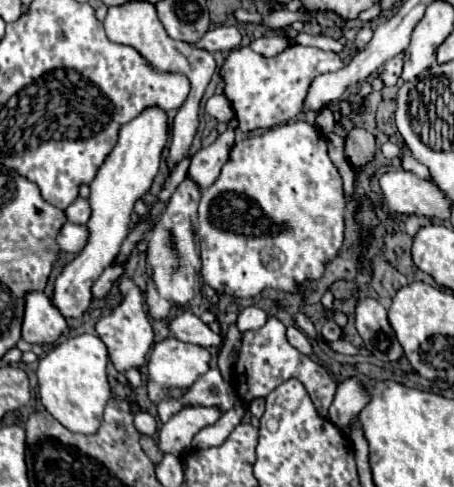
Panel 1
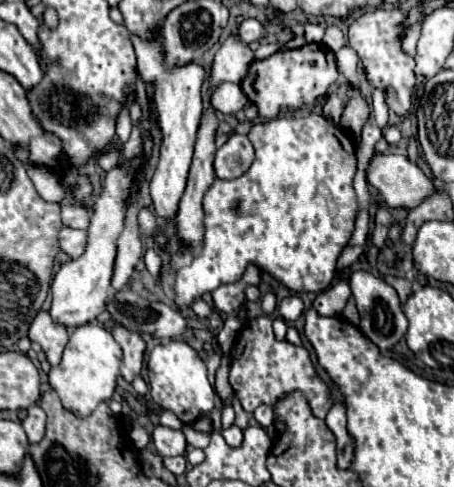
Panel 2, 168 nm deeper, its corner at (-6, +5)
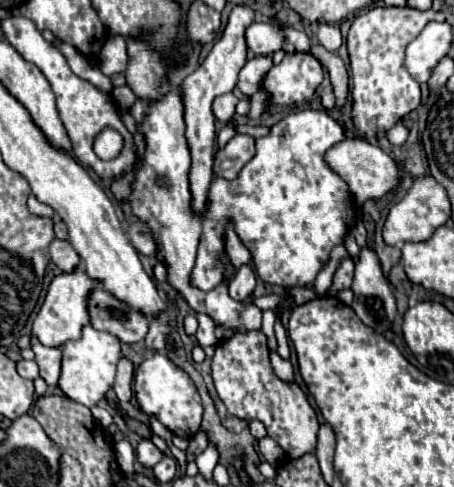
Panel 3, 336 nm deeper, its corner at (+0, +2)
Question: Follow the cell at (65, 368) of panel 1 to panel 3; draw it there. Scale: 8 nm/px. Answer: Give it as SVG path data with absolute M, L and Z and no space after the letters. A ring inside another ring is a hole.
M87 324L83 328L81 340L69 340L65 346L61 346L61 352L63 352L63 368L61 368L59 388L71 400L87 408L95 406L115 380L115 368L121 358L121 340L109 332L95 330L93 326Z

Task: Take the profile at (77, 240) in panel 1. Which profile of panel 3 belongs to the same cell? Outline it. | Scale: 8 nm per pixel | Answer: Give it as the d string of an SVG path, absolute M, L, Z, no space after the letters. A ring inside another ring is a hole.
M55 238L51 242L49 252L51 252L51 260L61 268L61 272L73 272L81 264L79 254L73 250L73 246L67 240Z

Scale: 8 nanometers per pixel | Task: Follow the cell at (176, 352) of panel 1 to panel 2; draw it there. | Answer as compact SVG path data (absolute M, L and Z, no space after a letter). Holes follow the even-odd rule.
M169 341L157 345L149 353L149 389L153 401L161 409L173 411L183 423L195 423L215 405L215 391L207 381L207 367L199 353L185 341Z

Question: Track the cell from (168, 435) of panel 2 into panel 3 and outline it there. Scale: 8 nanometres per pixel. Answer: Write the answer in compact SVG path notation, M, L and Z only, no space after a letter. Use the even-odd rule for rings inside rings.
M141 440L139 446L135 448L135 454L143 468L153 468L163 458L163 452L159 452L151 440Z

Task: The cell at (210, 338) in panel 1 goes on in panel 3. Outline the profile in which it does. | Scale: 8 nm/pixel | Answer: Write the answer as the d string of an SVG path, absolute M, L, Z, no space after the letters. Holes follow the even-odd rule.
M103 286L91 290L87 300L89 320L95 330L105 330L117 336L121 342L141 342L147 334L149 318L131 310L125 302L113 298Z

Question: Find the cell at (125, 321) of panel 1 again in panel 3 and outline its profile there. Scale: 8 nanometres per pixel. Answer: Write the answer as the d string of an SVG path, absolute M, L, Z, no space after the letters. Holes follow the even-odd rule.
M121 358L117 364L117 376L113 390L119 398L119 402L129 402L133 392L131 392L131 382L133 382L133 364L127 358Z

